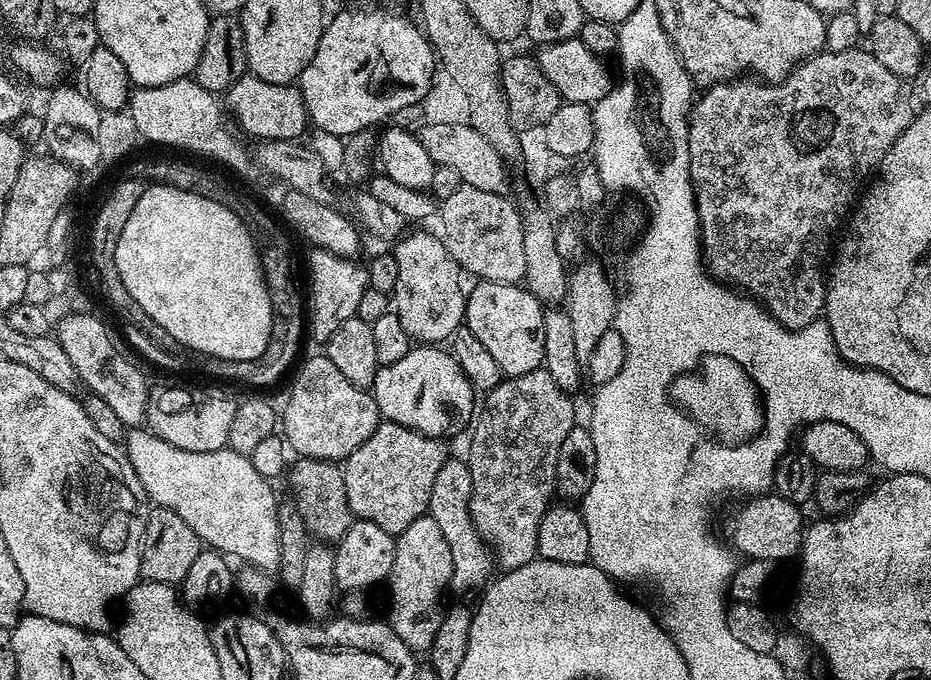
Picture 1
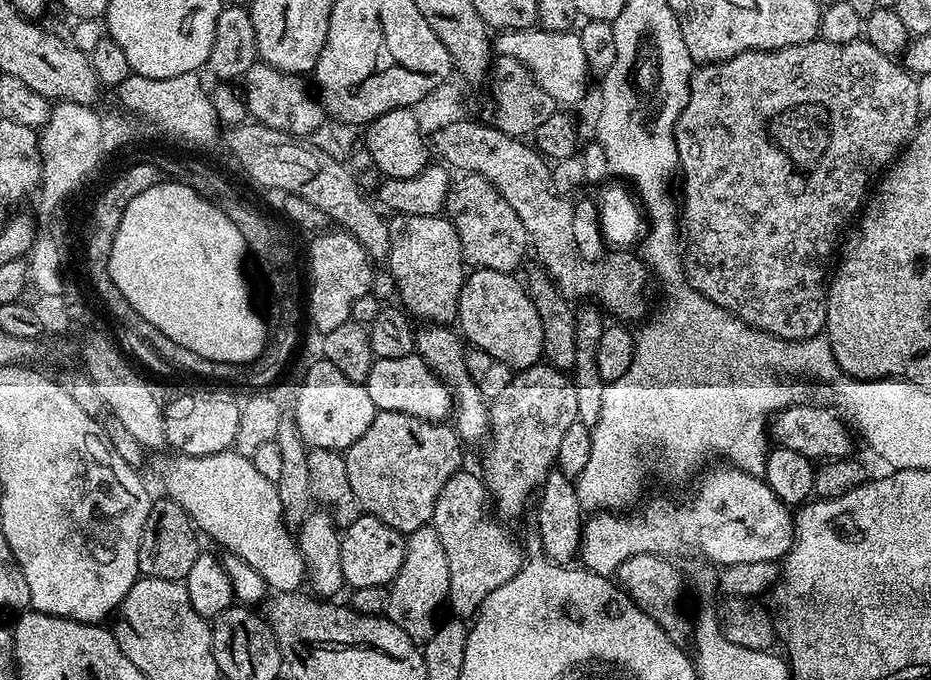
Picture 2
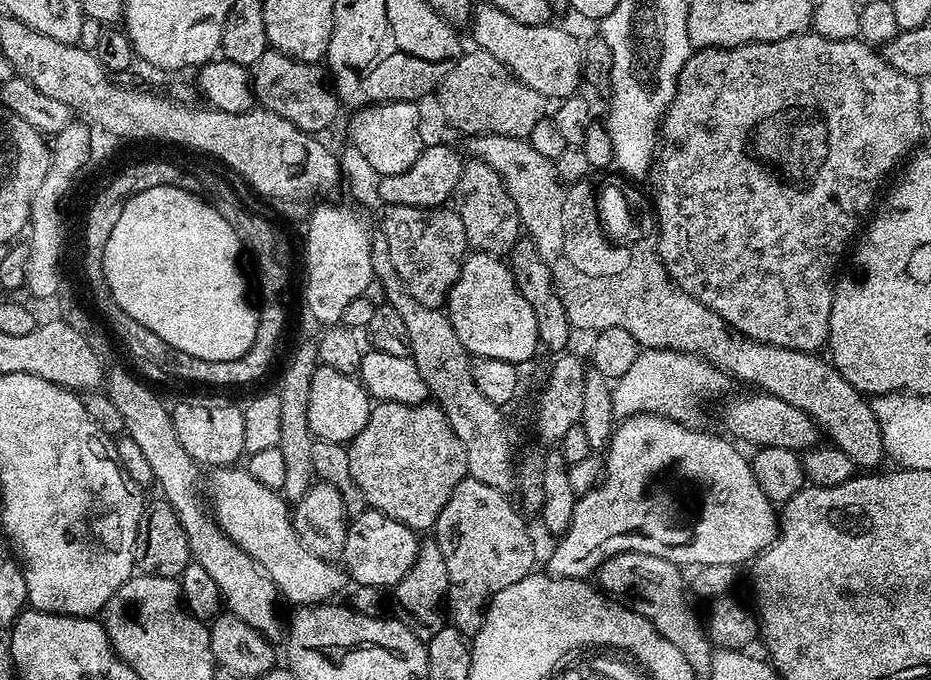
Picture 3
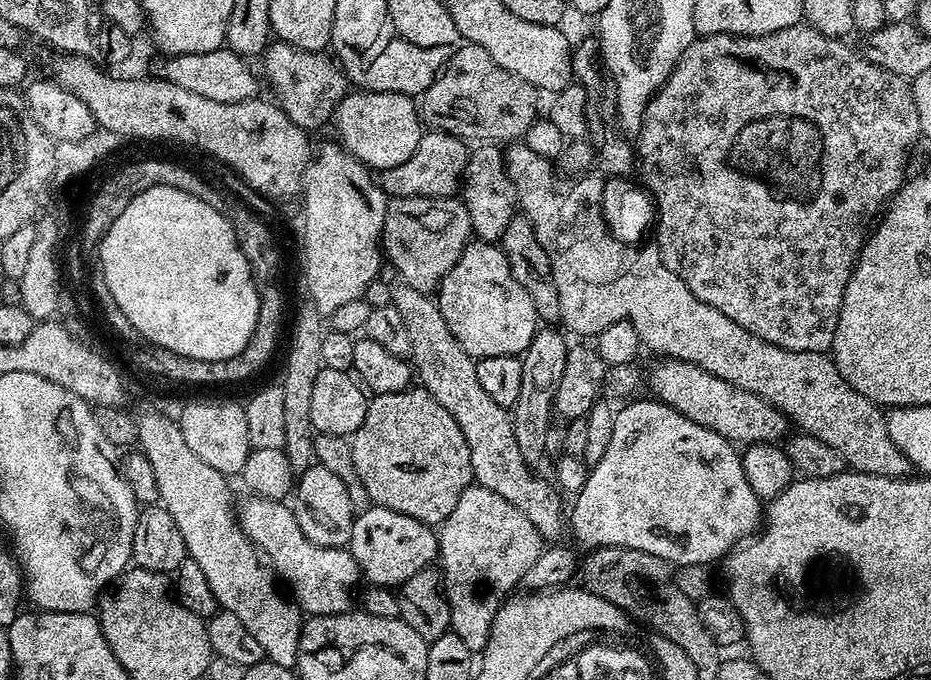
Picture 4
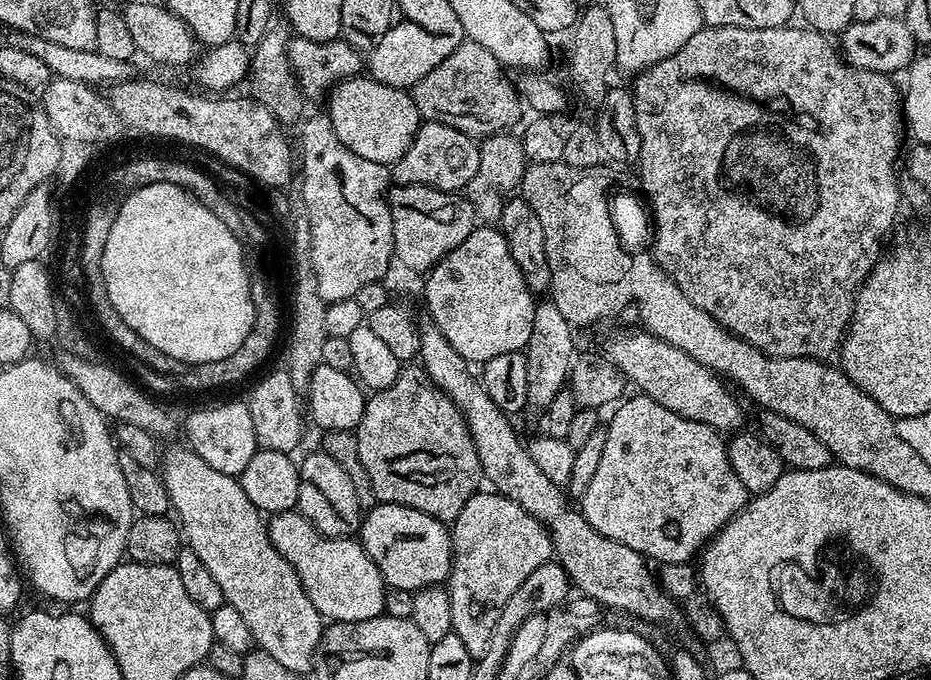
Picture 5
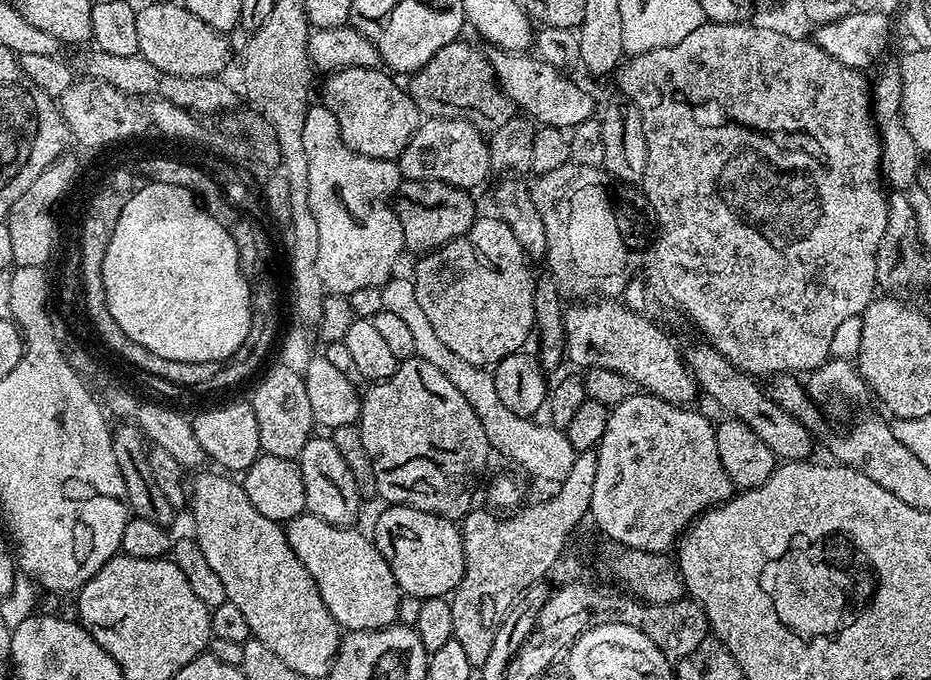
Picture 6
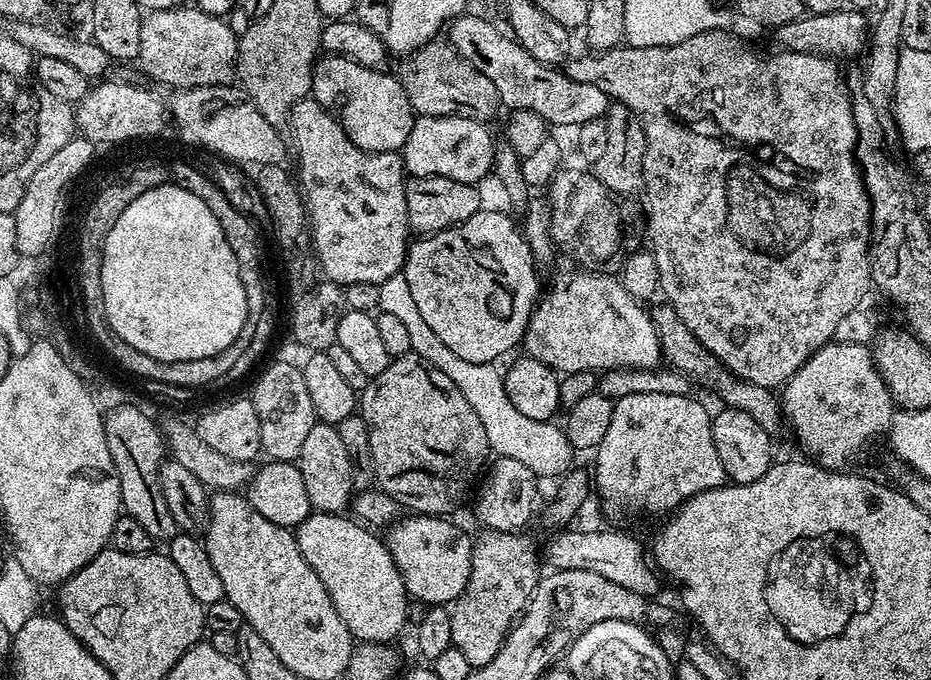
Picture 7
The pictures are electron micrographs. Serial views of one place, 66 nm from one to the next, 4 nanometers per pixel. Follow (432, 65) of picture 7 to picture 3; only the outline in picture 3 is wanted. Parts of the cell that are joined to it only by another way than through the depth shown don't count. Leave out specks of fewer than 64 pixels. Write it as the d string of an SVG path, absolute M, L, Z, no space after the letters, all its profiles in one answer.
M483 50L465 51L457 60L454 67L444 75L444 81L438 89L440 96L440 112L460 132L466 132L468 136L480 136L486 134L506 134L507 136L519 136L528 138L534 126L540 120L545 119L544 104L546 97L538 94L538 90L530 90L530 86L523 84L515 74L508 69L498 58Z

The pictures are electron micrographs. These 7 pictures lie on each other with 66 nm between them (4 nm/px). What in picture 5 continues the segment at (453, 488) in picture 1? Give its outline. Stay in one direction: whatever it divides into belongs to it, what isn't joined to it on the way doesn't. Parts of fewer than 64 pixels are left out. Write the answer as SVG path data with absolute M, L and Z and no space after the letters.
M481 490L475 492L462 506L462 514L451 521L452 533L452 573L446 581L446 591L450 598L450 618L452 619L452 633L462 638L466 650L473 661L482 658L490 646L490 638L494 634L494 626L506 606L510 602L510 594L526 582L528 575L538 566L549 563L553 559L552 535L538 518L534 518L522 506L518 506L510 498L500 495L495 490Z

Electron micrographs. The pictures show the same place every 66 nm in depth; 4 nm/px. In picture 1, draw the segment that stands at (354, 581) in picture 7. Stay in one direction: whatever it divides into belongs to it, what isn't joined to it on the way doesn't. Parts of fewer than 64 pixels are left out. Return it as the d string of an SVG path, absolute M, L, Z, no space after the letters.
M136 426L125 435L122 441L124 453L128 456L130 466L134 466L134 474L138 474L138 482L146 490L149 501L161 508L169 508L183 518L186 526L198 534L198 538L209 549L223 552L229 558L244 560L245 565L260 568L272 574L279 566L279 514L277 512L278 497L272 493L273 485L258 470L254 470L249 457L238 454L227 447L222 450L195 452L194 450L178 450L178 446L170 446L162 438L155 436L144 426Z

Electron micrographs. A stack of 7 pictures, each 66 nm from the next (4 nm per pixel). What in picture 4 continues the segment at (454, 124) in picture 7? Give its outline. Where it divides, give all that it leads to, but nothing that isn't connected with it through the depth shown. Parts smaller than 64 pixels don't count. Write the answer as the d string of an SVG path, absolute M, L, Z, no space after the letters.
M428 130L418 142L418 150L393 168L385 168L379 173L378 183L385 196L391 198L442 198L455 197L461 191L464 171L468 165L469 145L449 132Z

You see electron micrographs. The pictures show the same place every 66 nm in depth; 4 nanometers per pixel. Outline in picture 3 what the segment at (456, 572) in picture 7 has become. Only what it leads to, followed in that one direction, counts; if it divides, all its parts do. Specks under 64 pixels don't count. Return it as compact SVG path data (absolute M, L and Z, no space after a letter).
M365 510L351 517L342 567L353 585L392 590L398 582L402 582L402 578L406 578L406 570L414 566L416 551L421 543L421 537L402 522L394 522L394 518L386 518L386 514L381 512Z

